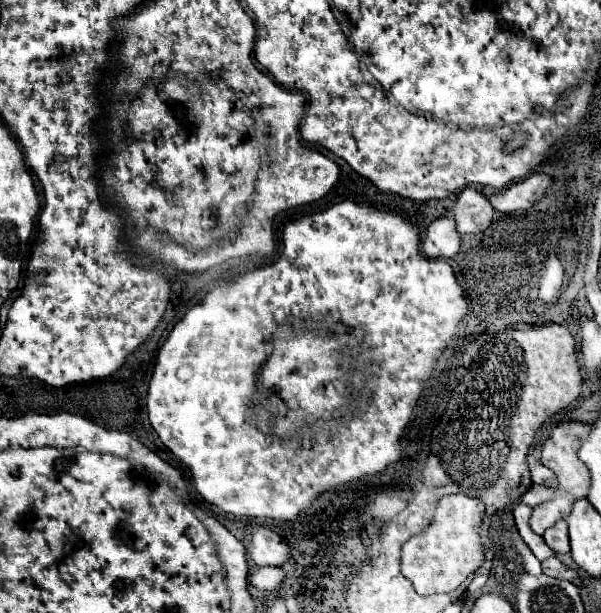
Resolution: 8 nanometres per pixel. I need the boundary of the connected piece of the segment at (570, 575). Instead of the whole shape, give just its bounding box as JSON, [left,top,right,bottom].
[543,556,581,586]

